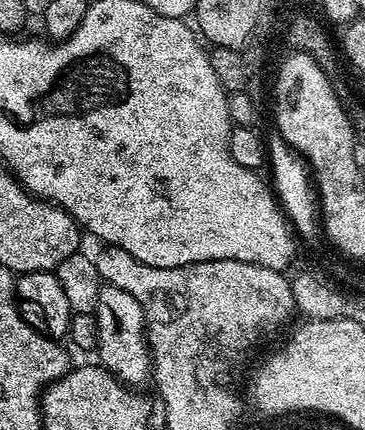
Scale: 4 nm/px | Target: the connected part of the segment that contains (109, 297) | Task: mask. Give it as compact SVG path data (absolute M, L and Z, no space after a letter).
M103 284L94 316L98 333L96 355L100 357L101 366L129 386L138 387L145 380L147 382L152 373L150 348L146 343L143 309L136 297L118 286Z

